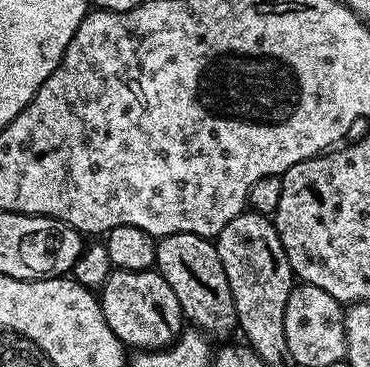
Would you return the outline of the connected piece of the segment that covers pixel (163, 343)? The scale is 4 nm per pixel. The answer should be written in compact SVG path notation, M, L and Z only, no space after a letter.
M154 269L112 270L111 276L103 282L101 302L105 321L109 321L109 329L113 329L115 336L128 348L158 351L171 346L185 330L183 310L173 289L169 289L169 281L165 281L165 277L161 277Z

